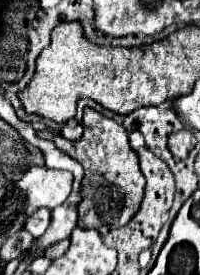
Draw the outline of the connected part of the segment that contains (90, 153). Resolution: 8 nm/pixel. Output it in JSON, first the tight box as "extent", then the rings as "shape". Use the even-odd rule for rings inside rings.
{"extent":[37,108,144,230],"shape":[[[84,108],[82,118],[84,134],[80,140],[66,140],[61,135],[53,135],[47,128],[37,131],[38,136],[56,142],[56,146],[78,160],[84,166],[84,180],[78,202],[78,226],[94,230],[114,230],[130,222],[138,212],[144,196],[144,176],[138,166],[138,156],[128,144],[128,132],[94,108]]]}

